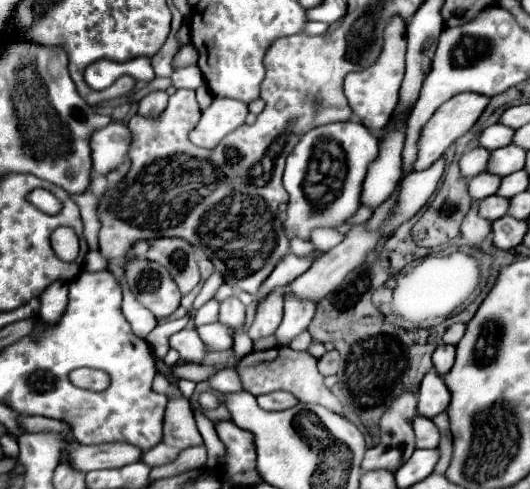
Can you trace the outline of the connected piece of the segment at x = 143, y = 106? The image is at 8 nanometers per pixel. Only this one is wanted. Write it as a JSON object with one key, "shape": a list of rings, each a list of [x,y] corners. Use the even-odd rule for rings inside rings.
{"shape":[[[152,91],[146,97],[140,99],[138,103],[138,113],[146,115],[146,117],[154,117],[160,115],[160,111],[164,111],[168,103],[168,93],[166,91]]]}

